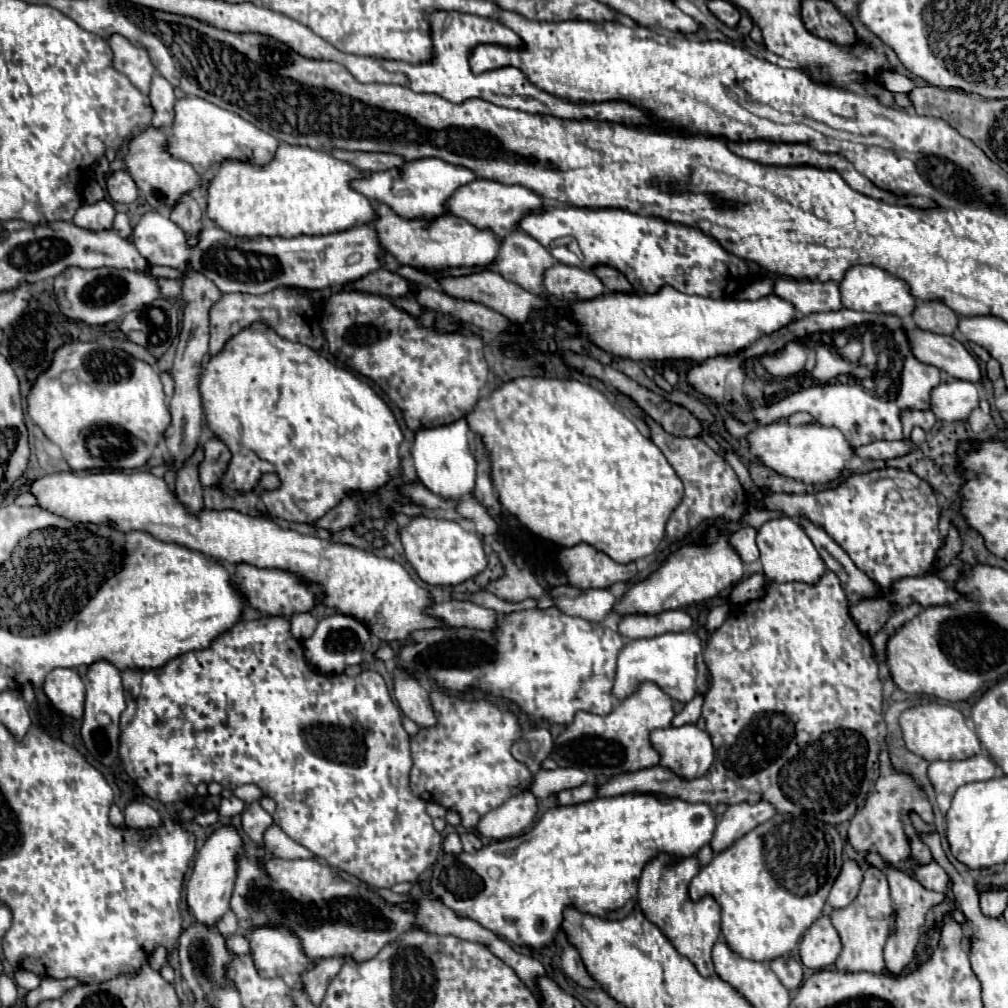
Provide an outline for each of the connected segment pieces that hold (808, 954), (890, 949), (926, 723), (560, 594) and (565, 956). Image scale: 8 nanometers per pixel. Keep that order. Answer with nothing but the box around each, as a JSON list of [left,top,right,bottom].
[[799,916,841,970],[865,854,945,976],[899,702,981,762],[549,586,617,622],[561,946,595,988]]

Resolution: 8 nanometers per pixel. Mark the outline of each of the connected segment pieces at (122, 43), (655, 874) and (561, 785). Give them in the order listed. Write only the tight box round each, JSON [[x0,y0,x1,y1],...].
[[107,34,155,94],[639,854,721,976],[531,768,585,798]]

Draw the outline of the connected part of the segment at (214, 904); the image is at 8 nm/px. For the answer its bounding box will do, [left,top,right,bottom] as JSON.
[187,826,241,926]

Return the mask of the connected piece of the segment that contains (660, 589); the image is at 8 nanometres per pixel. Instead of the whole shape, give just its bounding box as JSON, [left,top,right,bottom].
[617,530,743,614]

